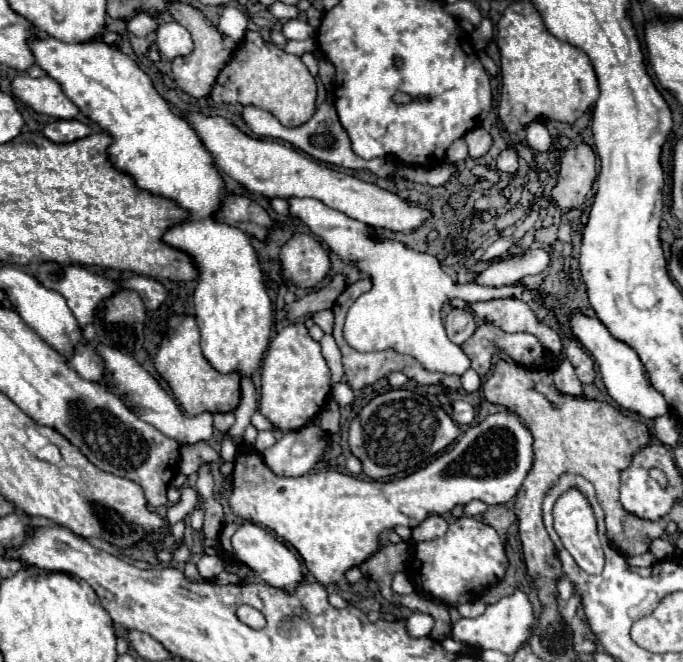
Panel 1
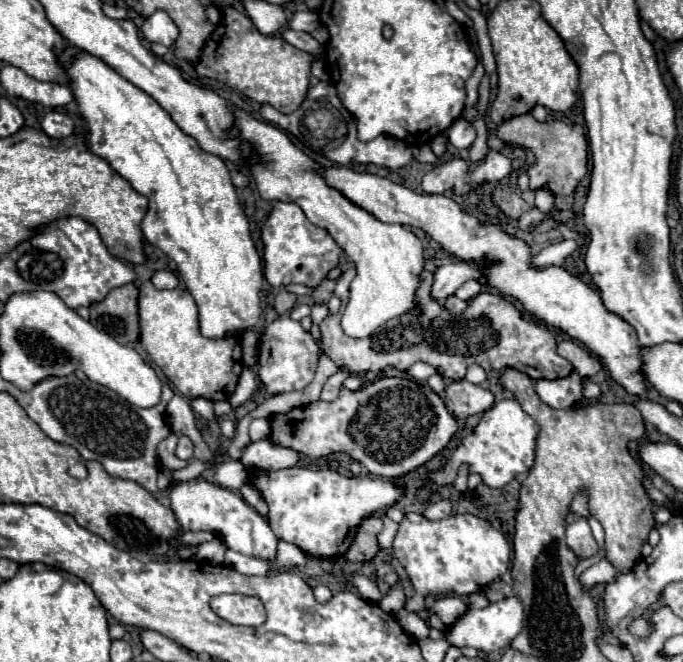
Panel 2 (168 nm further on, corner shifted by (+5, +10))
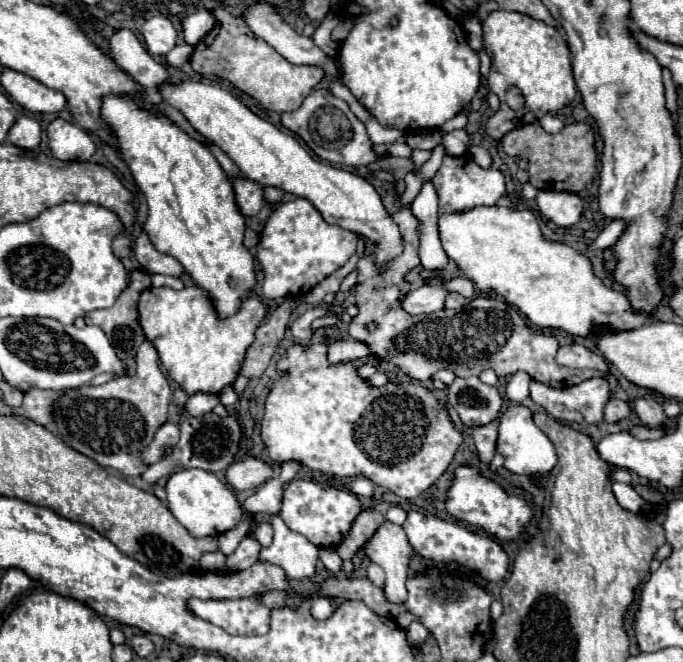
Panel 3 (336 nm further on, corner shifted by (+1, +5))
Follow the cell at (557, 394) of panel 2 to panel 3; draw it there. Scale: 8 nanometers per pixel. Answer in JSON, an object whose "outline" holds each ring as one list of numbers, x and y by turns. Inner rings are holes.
{"outline":[[593,377,565,389,553,389,539,381,531,381,533,403,543,407,557,421,579,423,581,417,585,423,599,423,609,395,609,383,603,377]]}

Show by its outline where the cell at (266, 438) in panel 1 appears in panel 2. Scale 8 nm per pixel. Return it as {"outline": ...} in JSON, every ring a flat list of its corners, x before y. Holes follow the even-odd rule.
{"outline":[[259,418,259,420,253,420,253,422,251,422,249,434,251,434,251,440,253,440,253,442,267,438,269,432,271,432,271,428,269,428,269,420,267,420,267,418]]}

